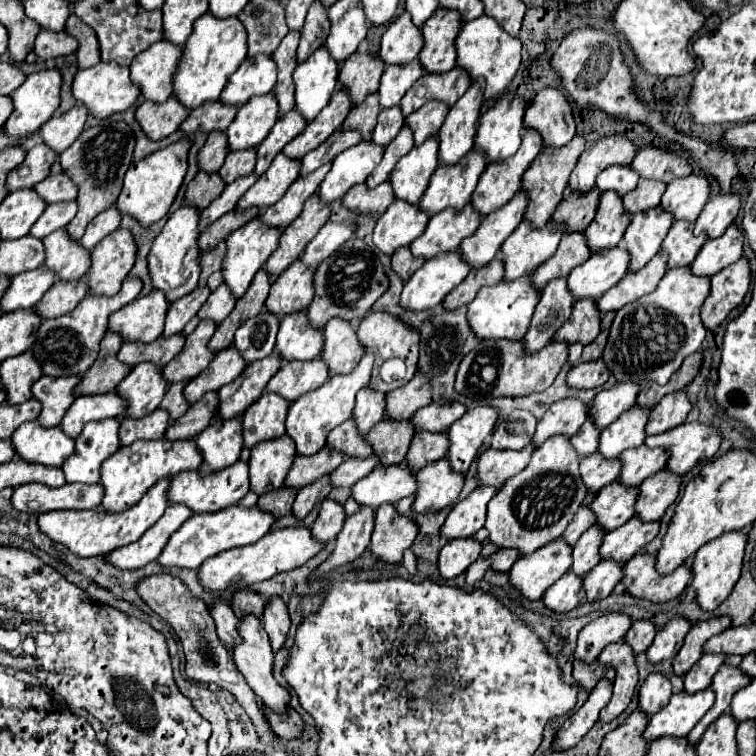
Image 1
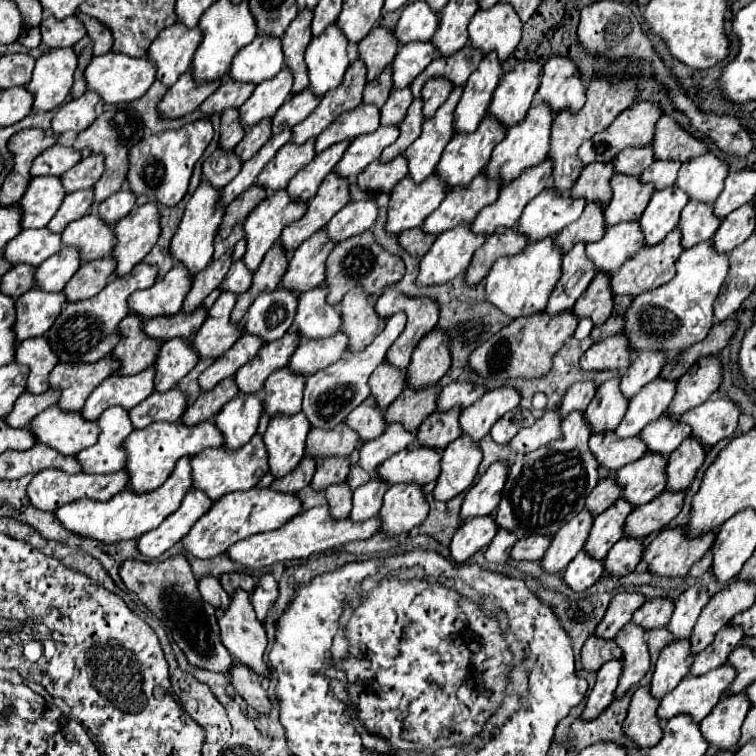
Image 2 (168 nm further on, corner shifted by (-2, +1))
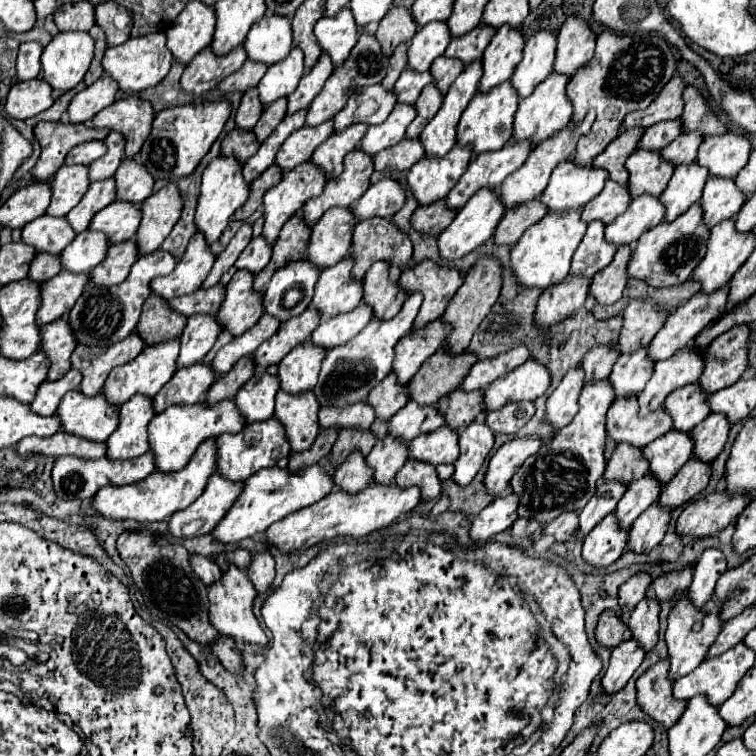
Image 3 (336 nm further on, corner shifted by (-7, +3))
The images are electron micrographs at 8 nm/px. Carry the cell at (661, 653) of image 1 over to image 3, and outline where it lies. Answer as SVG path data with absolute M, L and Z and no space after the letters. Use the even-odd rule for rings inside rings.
M709 548L703 552L701 560L697 562L693 570L693 582L687 590L689 600L697 610L703 610L703 606L713 598L713 588L719 576L727 570L727 562L721 554L721 550Z

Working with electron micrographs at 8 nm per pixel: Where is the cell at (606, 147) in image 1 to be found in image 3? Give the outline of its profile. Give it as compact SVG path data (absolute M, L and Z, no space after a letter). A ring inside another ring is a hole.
M671 78L663 86L659 96L647 108L627 114L623 124L621 124L621 128L623 130L649 128L649 126L653 126L657 122L679 118L679 114L683 112L683 100L681 100L683 88L685 88L685 82L681 78Z

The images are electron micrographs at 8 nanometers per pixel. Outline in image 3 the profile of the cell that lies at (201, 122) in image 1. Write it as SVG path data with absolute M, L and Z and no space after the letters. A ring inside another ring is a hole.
M247 60L235 74L231 74L231 78L225 78L219 84L219 90L223 92L223 96L233 94L233 92L247 92L249 88L255 88L259 84L259 80L263 78L267 66L259 66L259 62L251 62Z

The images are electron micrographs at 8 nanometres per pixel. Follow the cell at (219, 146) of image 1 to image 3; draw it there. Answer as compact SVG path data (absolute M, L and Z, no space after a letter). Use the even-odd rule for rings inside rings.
M247 90L247 94L243 94L241 104L239 104L239 108L237 108L235 124L237 124L239 130L243 130L243 132L253 130L253 126L257 124L261 112L263 112L263 104L259 102L257 90Z

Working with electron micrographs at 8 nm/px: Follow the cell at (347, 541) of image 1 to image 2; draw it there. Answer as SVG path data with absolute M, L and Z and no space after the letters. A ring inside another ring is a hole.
M374 476L360 488L354 490L354 508L350 512L350 518L356 522L368 520L376 516L382 508L382 496L388 490L388 484L382 484L382 480L374 480Z

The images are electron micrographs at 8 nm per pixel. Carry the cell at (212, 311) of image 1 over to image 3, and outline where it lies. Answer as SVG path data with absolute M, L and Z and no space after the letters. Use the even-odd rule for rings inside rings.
M259 236L247 244L239 260L235 262L235 268L259 274L269 264L269 260L271 260L271 246L267 246L267 242L263 242L263 236Z

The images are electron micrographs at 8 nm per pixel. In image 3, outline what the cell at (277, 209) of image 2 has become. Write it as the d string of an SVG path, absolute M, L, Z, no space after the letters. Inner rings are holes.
M305 162L303 166L297 166L283 174L281 182L273 186L265 198L263 198L263 238L273 244L279 238L279 232L283 224L297 214L303 204L311 198L317 198L323 192L325 186L323 174L311 166L311 162Z

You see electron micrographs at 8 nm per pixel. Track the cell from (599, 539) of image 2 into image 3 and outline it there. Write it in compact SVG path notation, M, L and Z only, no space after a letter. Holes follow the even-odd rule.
M651 474L631 482L631 486L627 486L627 492L623 494L623 498L619 500L613 512L619 528L627 530L659 498L659 492L661 492L661 486L651 478Z

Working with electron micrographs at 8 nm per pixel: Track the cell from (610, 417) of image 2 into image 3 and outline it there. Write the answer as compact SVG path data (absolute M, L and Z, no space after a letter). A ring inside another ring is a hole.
M637 350L635 354L621 354L609 376L609 384L615 398L635 398L643 392L647 380L653 374L653 366L647 366L647 350Z

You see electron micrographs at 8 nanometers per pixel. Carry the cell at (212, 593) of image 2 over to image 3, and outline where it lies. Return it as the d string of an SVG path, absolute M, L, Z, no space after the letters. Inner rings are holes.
M191 556L191 566L195 570L195 574L203 580L205 586L211 586L215 582L219 582L221 578L221 570L215 564L213 558L205 558L205 556Z

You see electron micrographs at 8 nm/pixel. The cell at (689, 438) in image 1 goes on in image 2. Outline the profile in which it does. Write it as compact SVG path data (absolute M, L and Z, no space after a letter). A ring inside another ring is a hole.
M714 396L686 412L680 422L688 424L692 428L692 434L698 436L706 448L710 448L722 438L730 438L734 434L738 418L740 408L732 400Z

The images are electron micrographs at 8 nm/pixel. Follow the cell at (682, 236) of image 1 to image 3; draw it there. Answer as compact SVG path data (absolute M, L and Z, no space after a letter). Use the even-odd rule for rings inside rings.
M707 178L699 204L703 208L703 224L713 228L715 224L733 218L743 206L745 198L735 190L731 178Z

